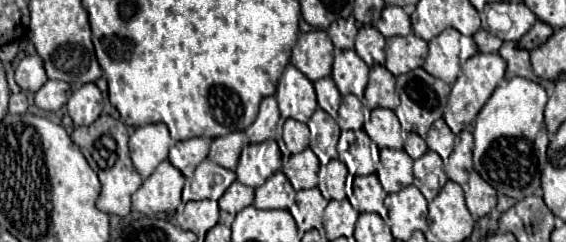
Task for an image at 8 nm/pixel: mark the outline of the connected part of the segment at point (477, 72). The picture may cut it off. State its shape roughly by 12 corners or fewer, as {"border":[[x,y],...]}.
{"border":[[499,53],[467,59],[443,119],[457,135],[501,83]]}

